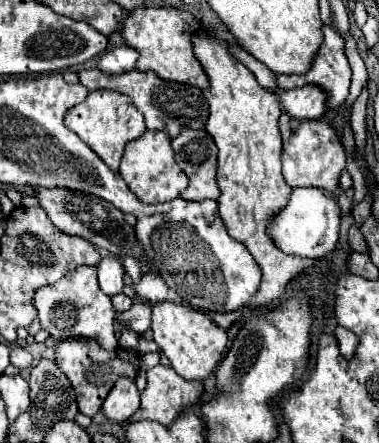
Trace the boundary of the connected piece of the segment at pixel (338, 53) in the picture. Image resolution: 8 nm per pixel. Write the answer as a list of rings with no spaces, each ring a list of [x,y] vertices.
[[[328,24],[322,26],[324,42],[312,60],[312,68],[302,76],[276,76],[276,86],[282,90],[294,90],[304,84],[320,84],[328,94],[326,106],[342,108],[350,86],[350,64],[344,54],[344,38]]]

